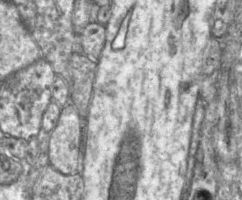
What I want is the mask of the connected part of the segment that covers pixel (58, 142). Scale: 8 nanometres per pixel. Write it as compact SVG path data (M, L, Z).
M68 103L62 107L56 127L47 136L49 164L64 175L77 173L83 139L83 118L76 107Z

